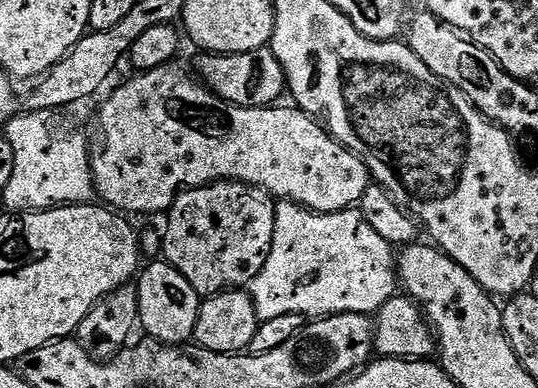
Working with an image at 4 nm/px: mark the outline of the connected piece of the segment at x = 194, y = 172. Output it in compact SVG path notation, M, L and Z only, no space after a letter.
M171 64L155 70L135 73L133 75L135 78L130 78L123 86L116 87L106 98L106 103L103 104L102 111L98 114L98 126L102 129L102 151L93 155L92 165L94 167L94 193L107 207L118 212L125 212L130 216L158 214L161 210L163 213L169 211L170 205L177 200L183 190L225 181L247 182L250 186L258 186L262 190L268 191L275 199L297 202L299 206L305 206L307 210L314 210L317 214L335 214L338 210L349 210L361 203L364 192L372 184L370 170L360 159L354 157L352 151L338 143L319 119L306 114L293 105L253 110L226 102L220 96L213 94L207 86L202 85L197 77L189 78L185 68L178 65Z

